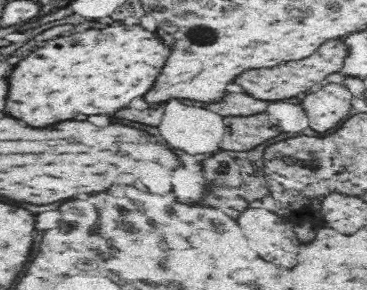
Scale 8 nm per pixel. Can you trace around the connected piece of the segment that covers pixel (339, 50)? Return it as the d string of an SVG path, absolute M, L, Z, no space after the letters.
M340 39L326 41L314 55L310 55L306 59L288 61L288 63L282 63L282 65L272 67L272 69L250 69L250 71L244 71L236 79L236 83L248 95L262 101L274 102L290 99L290 97L296 97L298 93L306 93L310 87L314 87L316 83L326 79L330 73L340 73L346 55L348 55L346 45Z

